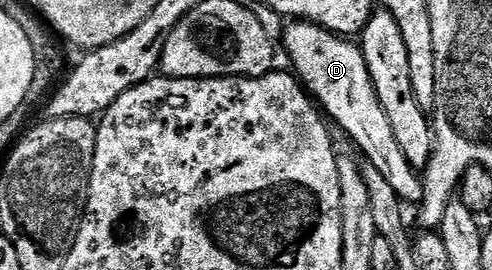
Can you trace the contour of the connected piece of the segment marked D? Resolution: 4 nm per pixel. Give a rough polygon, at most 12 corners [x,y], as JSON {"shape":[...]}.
{"shape":[[295,19],[293,71],[407,205],[404,158],[353,39]]}

